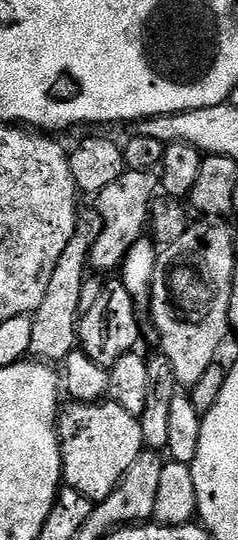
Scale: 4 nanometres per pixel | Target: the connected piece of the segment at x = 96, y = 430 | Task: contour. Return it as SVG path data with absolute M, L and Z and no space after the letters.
M69 402L66 405L66 408L64 405L59 416L61 478L64 487L75 490L94 502L106 500L117 489L119 482L123 482L123 478L127 474L127 470L131 470L135 458L139 458L139 454L146 451L140 419L127 414L127 410L123 410L123 406L112 402L98 402L95 404Z

